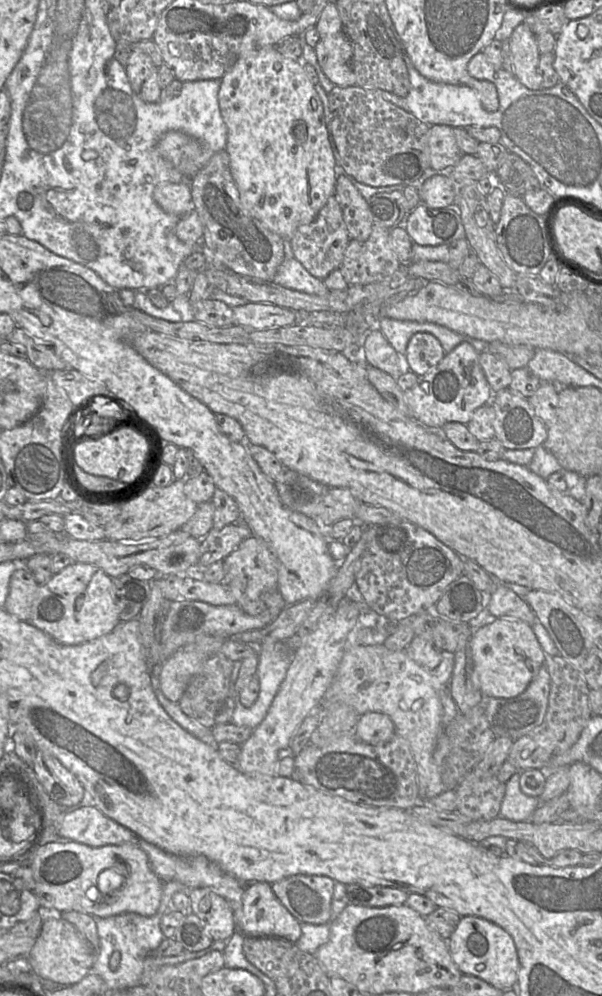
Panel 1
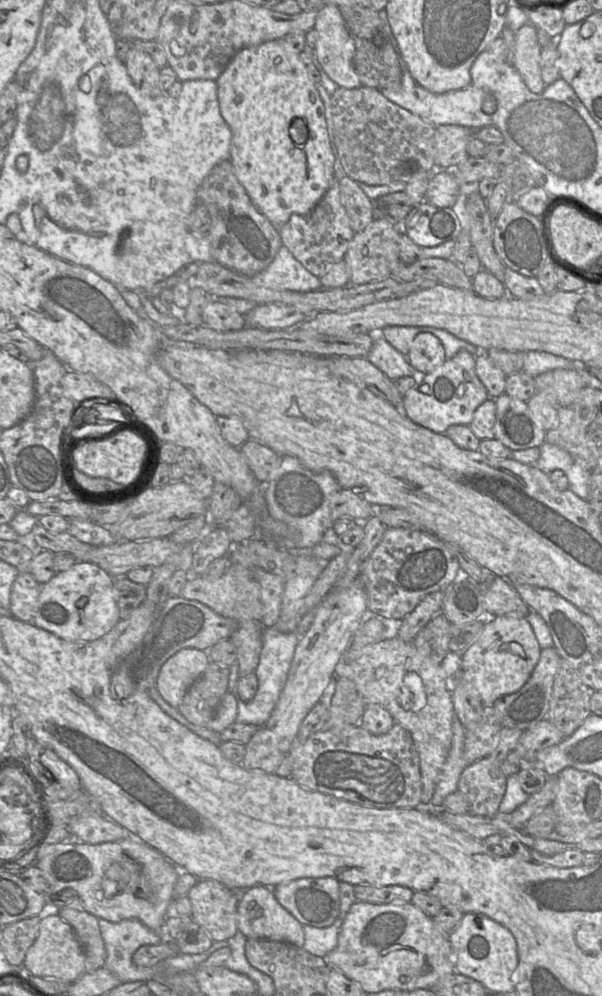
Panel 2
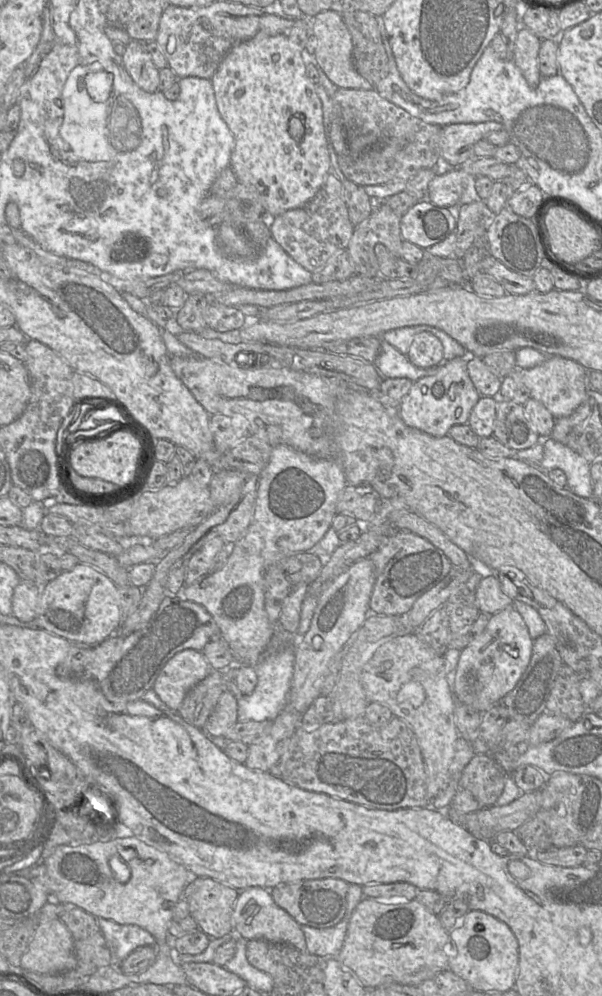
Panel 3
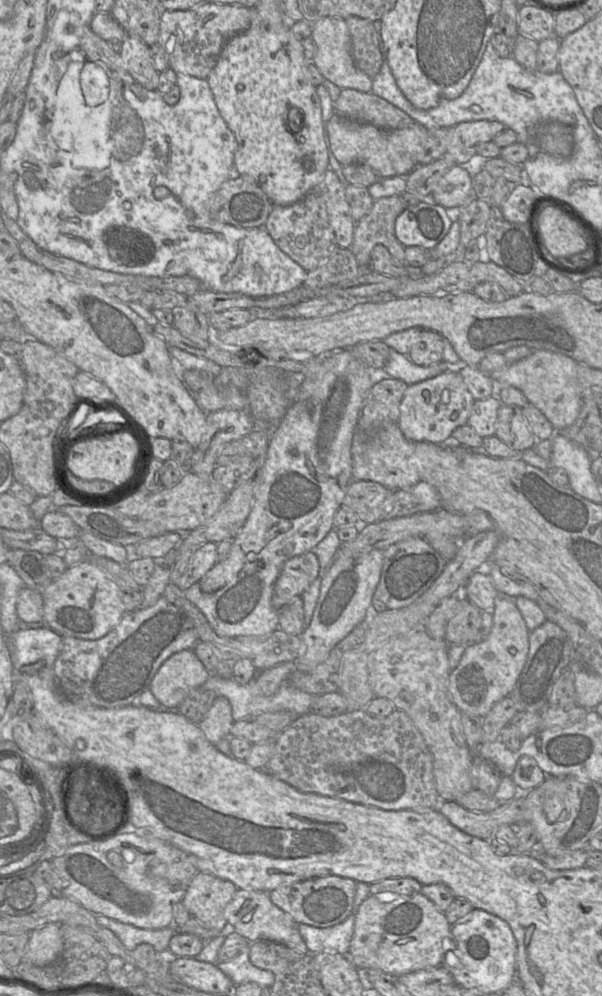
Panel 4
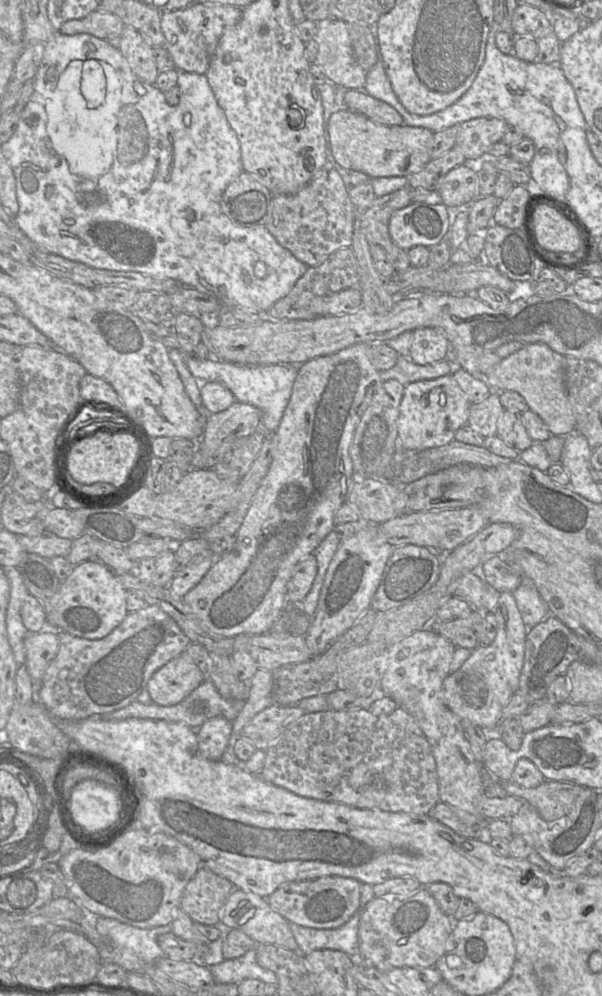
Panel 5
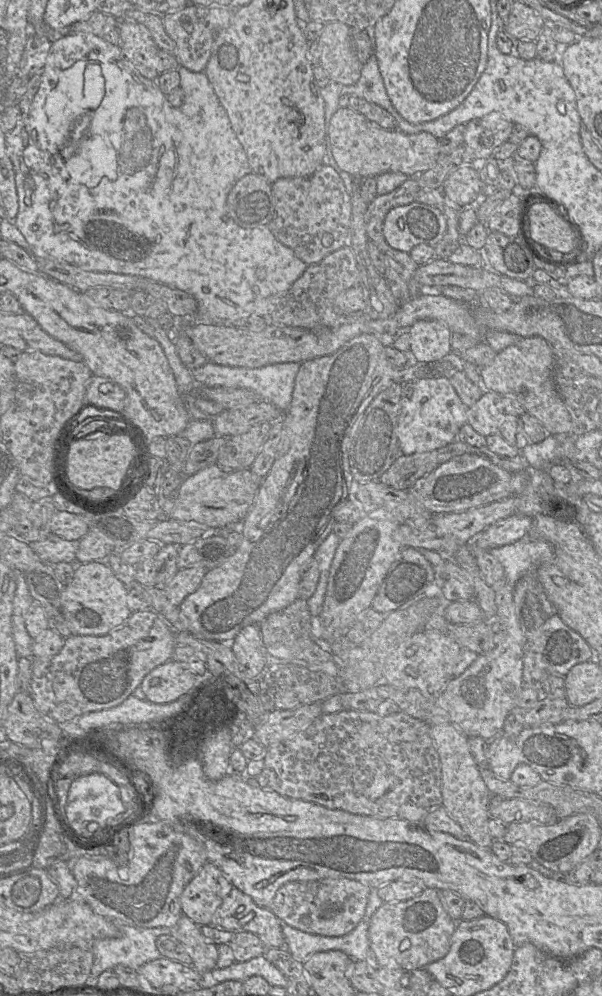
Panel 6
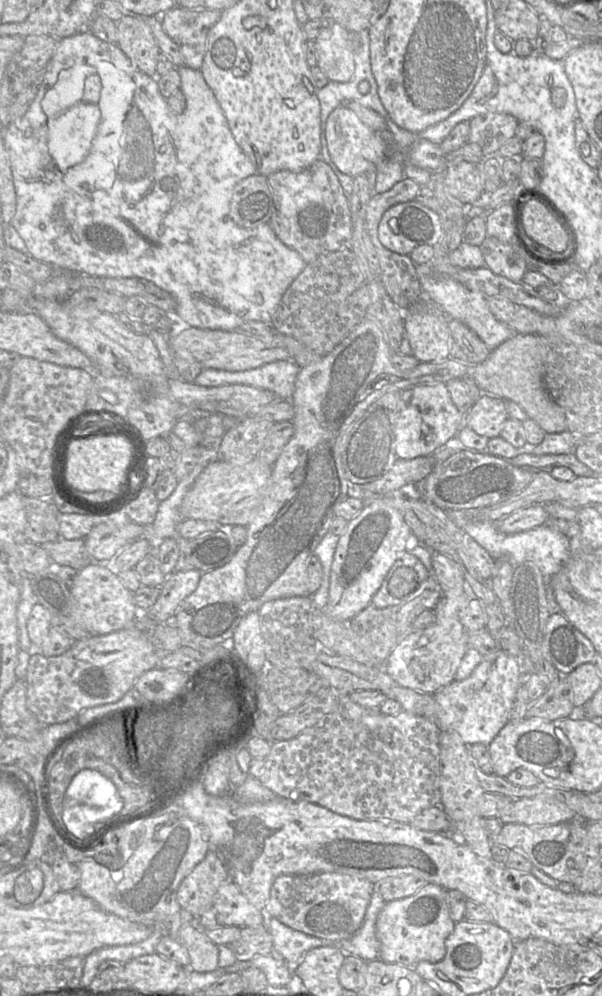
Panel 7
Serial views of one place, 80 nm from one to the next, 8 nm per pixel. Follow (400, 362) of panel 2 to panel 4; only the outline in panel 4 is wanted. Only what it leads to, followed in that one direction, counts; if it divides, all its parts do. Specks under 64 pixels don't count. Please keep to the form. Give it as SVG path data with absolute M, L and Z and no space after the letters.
M390 349L389 358L383 370L389 377L402 380L407 385L411 385L447 371L447 362L441 361L430 366L419 366L414 364L408 358L408 355Z

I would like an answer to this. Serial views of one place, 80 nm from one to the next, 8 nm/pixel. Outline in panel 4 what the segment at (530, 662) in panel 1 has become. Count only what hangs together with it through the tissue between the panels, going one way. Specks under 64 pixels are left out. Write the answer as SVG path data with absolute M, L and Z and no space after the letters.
M499 595L493 609L493 625L489 635L477 644L470 644L462 655L458 666L450 671L448 694L461 713L484 716L503 698L509 696L515 688L525 666L529 652L530 631L515 604L515 598Z

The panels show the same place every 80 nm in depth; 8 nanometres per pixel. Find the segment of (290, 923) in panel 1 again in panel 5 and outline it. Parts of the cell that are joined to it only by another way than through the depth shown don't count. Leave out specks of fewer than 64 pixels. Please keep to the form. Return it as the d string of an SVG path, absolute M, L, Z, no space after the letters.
M234 888L224 904L220 922L229 928L241 930L257 944L272 944L298 951L298 945L290 930L290 923L270 907L267 898L254 893Z

